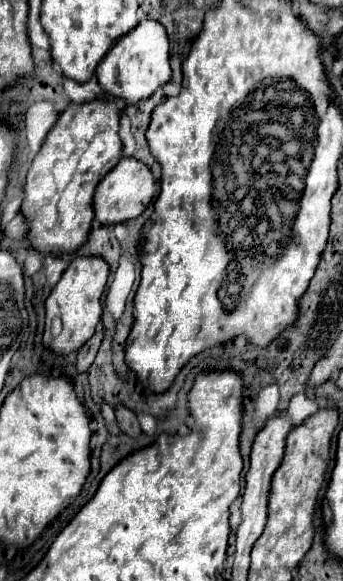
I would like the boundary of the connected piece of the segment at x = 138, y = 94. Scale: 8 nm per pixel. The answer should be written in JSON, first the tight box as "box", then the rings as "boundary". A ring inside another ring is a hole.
{"box":[97,19,171,105],"boundary":[[[143,19],[131,33],[121,37],[101,61],[101,75],[97,69],[97,81],[101,89],[113,97],[125,99],[127,105],[149,99],[157,87],[171,79],[169,67],[169,39],[161,23]]]}

